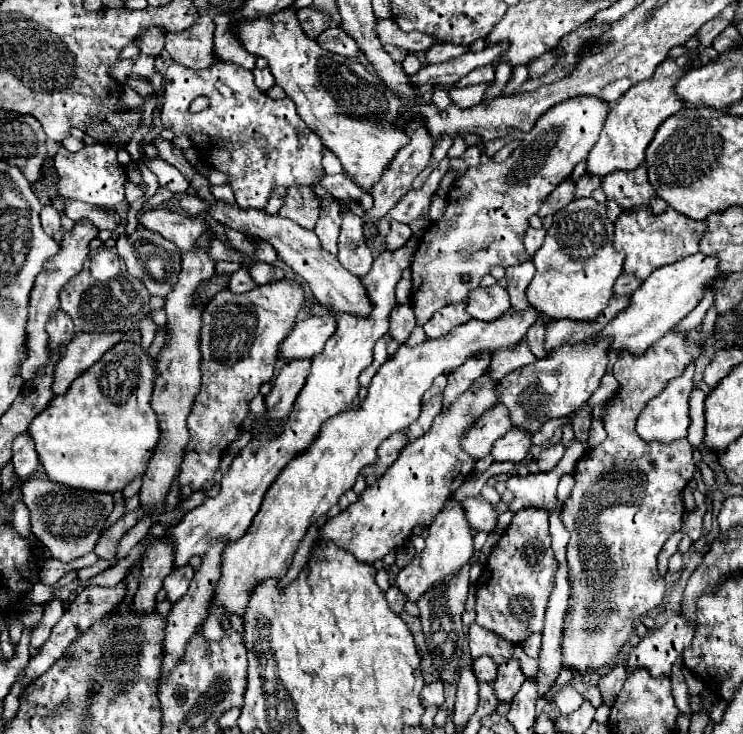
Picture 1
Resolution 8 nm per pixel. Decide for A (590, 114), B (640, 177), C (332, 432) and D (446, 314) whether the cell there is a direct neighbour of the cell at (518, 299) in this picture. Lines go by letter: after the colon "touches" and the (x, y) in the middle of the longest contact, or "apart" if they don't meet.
A: touches (519, 263)
B: apart
C: touches (520, 310)
D: apart

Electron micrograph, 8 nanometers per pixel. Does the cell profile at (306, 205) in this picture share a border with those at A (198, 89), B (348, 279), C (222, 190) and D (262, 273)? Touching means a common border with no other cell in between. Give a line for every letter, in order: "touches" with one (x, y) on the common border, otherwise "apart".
A: touches (299, 186)
B: touches (295, 222)
C: apart
D: apart

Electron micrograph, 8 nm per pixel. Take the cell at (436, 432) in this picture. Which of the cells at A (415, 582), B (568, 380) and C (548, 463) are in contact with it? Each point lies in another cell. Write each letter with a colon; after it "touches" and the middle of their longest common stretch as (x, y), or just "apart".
A: touches (436, 515)
B: touches (498, 391)
C: apart

